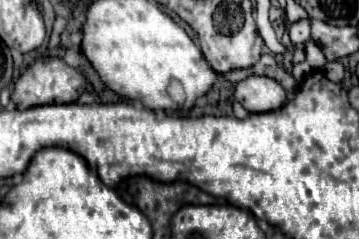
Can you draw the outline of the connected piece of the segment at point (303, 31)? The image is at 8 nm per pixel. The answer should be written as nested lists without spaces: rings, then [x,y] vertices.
[[[301,20],[297,24],[291,24],[289,28],[289,36],[291,36],[291,42],[295,48],[299,50],[305,50],[305,44],[309,42],[309,22],[307,20]]]

